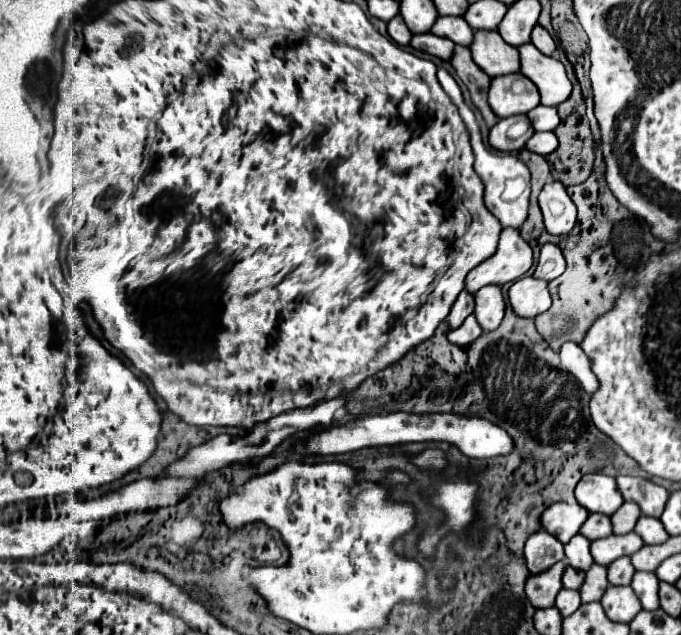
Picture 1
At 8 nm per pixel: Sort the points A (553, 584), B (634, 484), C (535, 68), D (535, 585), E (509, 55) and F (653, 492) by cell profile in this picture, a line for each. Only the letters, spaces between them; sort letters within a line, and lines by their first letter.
A D
B F
C
E

